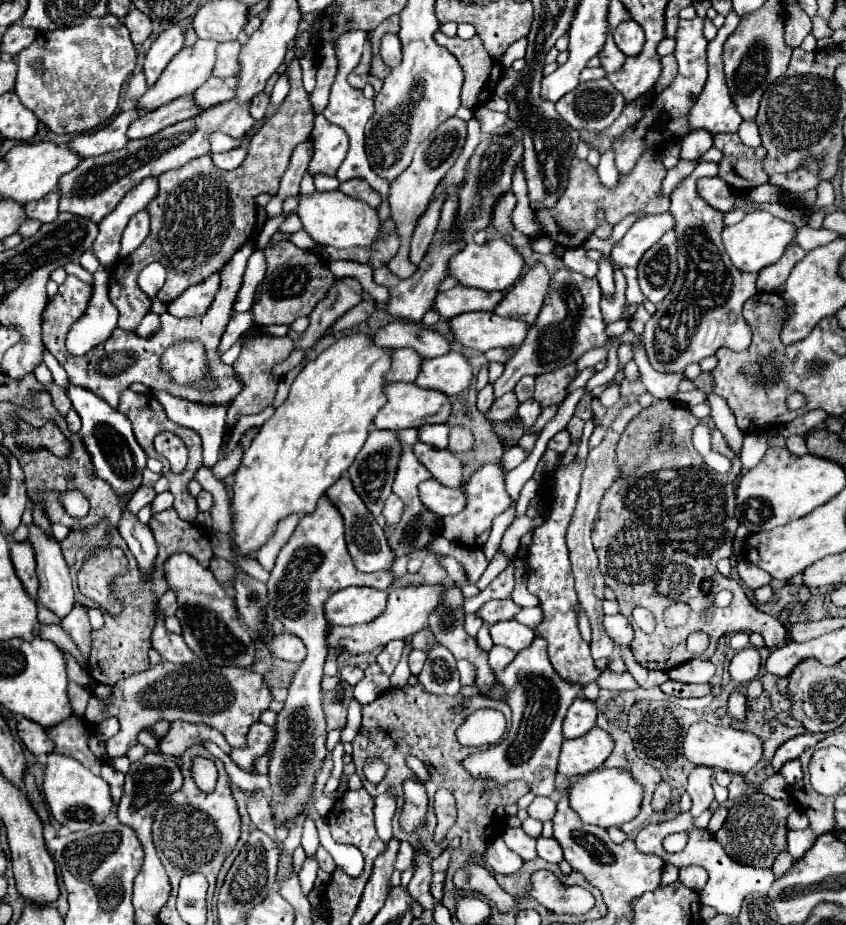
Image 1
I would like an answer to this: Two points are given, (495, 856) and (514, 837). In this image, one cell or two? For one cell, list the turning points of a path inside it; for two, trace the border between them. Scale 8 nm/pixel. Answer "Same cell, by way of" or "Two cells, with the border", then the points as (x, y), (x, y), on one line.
Two cells, with the border (504, 839), (505, 844), (511, 850), (513, 850), (513, 852), (519, 854), (519, 856), (521, 856), (521, 858), (524, 860), (524, 862)

